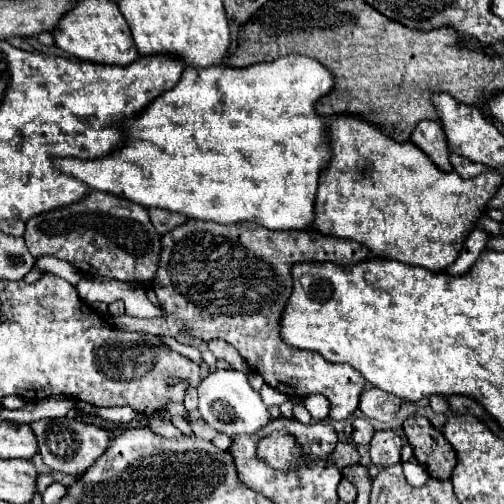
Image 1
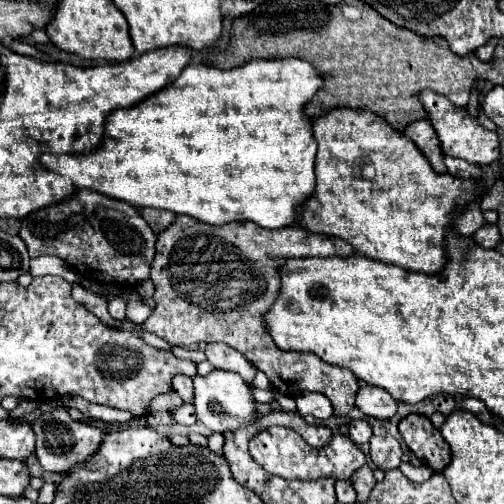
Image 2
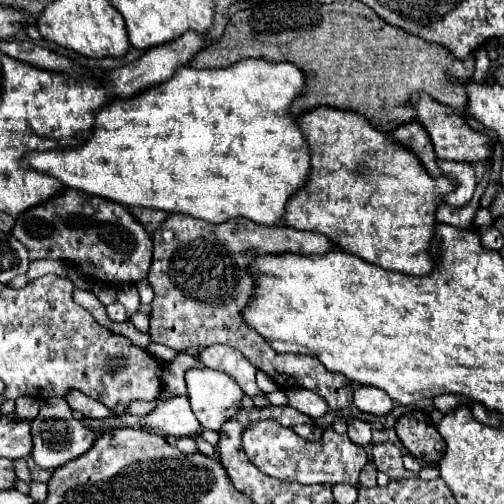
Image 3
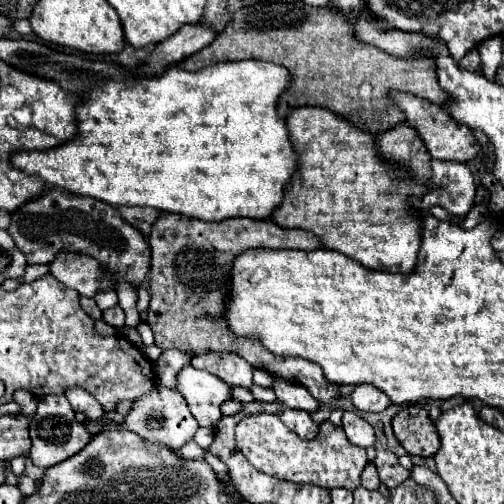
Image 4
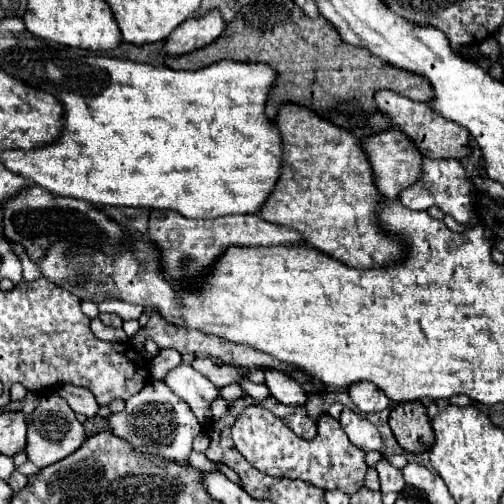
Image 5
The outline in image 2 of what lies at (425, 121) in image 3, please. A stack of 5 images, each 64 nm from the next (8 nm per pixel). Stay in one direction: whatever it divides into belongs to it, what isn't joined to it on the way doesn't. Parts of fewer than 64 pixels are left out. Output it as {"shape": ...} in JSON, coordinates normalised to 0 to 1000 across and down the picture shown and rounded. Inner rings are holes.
{"shape":[[[841,179],[833,183],[833,202],[845,218],[845,238],[861,246],[865,270],[873,278],[873,294],[877,306],[897,310],[897,313],[917,313],[929,317],[937,325],[976,325],[988,317],[992,298],[988,298],[988,270],[984,262],[968,262],[960,258],[948,242],[940,242],[921,214],[901,210],[893,198],[885,198],[881,190],[857,183],[857,179]]]}

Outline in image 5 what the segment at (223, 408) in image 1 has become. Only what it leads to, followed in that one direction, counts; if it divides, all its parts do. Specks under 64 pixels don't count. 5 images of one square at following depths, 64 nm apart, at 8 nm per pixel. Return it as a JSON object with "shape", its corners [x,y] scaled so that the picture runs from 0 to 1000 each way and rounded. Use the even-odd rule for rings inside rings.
{"shape":[[[357,722],[353,730],[341,730],[325,746],[325,762],[389,817],[397,841],[409,841],[421,829],[413,806],[425,790],[433,790],[433,770],[401,742],[381,734],[381,726]]]}

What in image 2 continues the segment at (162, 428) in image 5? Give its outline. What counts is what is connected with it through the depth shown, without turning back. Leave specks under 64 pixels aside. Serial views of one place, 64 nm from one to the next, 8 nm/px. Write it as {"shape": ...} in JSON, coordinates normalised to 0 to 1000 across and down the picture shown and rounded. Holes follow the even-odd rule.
{"shape":[[[361,802],[353,810],[341,810],[337,825],[341,825],[345,841],[353,841],[353,845],[369,845],[373,849],[373,845],[389,841],[389,821],[385,821],[385,806],[381,802]]]}

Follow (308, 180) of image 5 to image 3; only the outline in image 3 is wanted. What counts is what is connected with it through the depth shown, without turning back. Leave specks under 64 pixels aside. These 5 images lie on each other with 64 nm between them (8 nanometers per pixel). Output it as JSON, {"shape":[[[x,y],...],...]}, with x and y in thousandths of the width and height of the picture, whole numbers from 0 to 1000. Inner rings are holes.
{"shape":[[[623,214],[587,234],[615,294],[615,349],[603,373],[567,401],[560,440],[583,456],[643,464],[671,496],[742,528],[810,548],[857,536],[849,512],[865,444],[861,421],[881,381],[901,369],[885,353],[857,357],[837,325],[746,258],[718,230],[667,214]]]}

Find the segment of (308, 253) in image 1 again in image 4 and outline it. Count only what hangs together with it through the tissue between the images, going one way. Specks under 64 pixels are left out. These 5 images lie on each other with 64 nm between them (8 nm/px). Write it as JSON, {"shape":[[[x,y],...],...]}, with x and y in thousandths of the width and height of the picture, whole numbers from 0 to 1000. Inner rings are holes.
{"shape":[[[321,421],[317,437],[298,460],[302,492],[302,536],[298,536],[298,611],[294,647],[306,659],[310,687],[321,694],[349,690],[357,698],[464,698],[480,706],[496,726],[536,738],[540,746],[567,750],[575,758],[599,762],[611,778],[639,802],[659,802],[671,770],[667,762],[643,754],[643,742],[627,722],[595,710],[556,710],[528,698],[520,683],[496,671],[468,671],[444,639],[417,639],[413,623],[433,623],[444,603],[444,575],[456,544],[456,524],[468,504],[492,492],[587,492],[623,496],[635,480],[623,464],[607,456],[579,456],[544,444],[540,437],[500,437],[500,433],[452,433],[440,440],[405,440],[369,429],[341,429],[341,421]]]}

